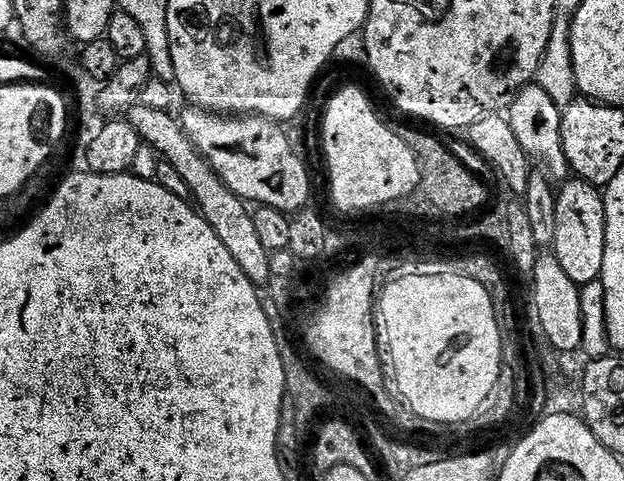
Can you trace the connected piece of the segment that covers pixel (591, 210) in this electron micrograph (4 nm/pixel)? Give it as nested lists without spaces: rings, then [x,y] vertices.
[[[575,182],[559,190],[556,199],[557,232],[554,254],[575,284],[584,285],[600,278],[604,257],[604,201],[601,193],[587,182]]]

